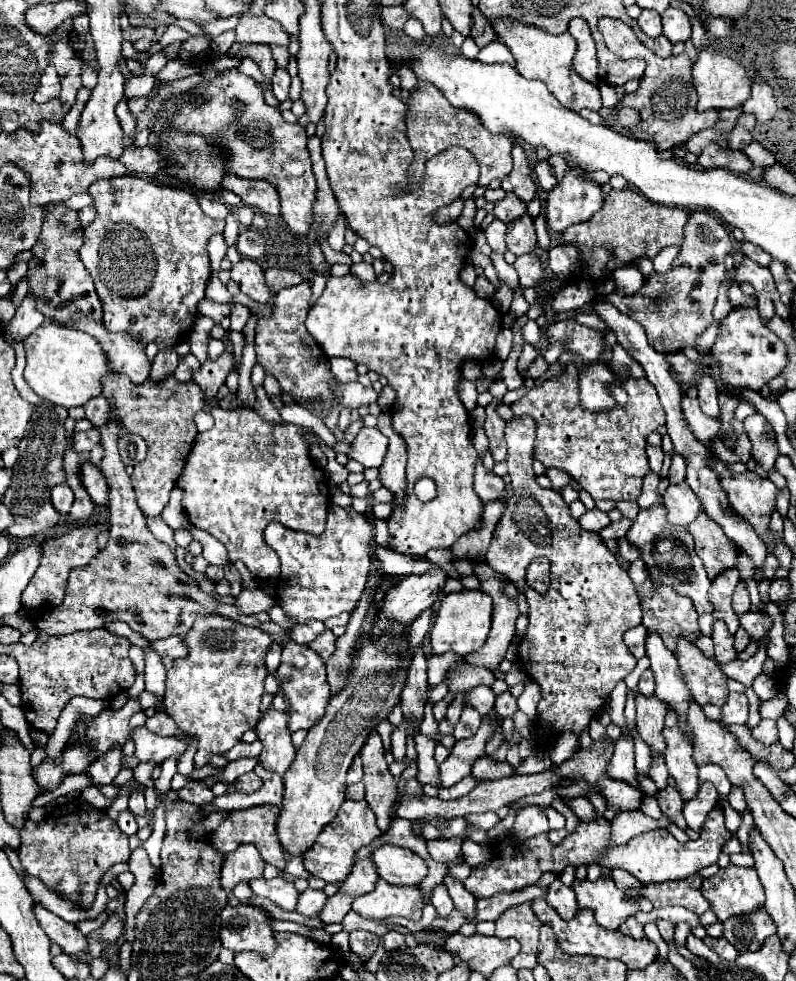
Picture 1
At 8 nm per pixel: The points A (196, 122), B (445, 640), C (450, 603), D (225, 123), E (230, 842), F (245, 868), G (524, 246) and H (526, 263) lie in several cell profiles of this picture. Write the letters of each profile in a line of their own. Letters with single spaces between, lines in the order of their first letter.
A D
B C
E
F
G
H

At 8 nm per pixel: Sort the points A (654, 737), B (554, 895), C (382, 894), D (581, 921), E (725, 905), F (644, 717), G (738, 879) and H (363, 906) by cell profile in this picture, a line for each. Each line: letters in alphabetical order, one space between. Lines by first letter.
A F
B
C H
D
E G

